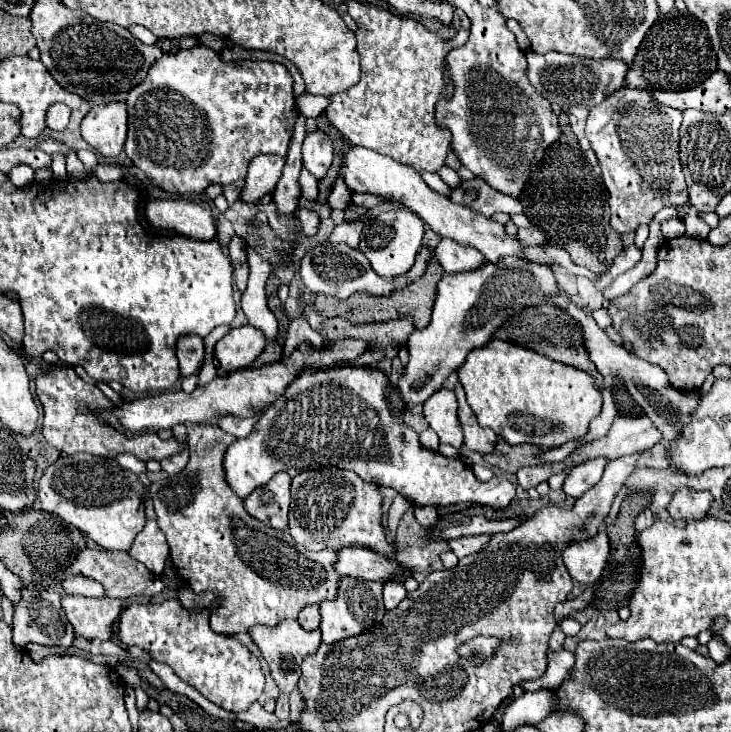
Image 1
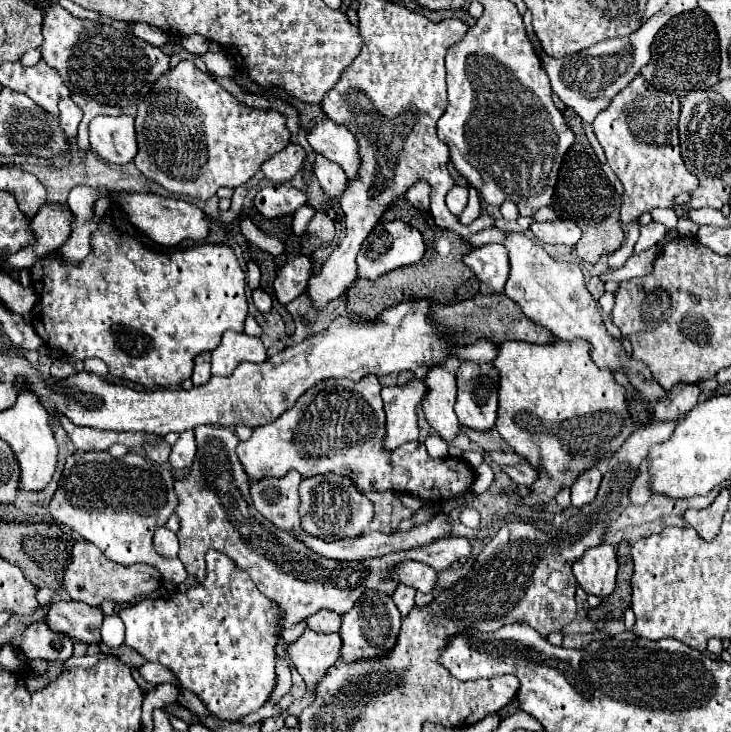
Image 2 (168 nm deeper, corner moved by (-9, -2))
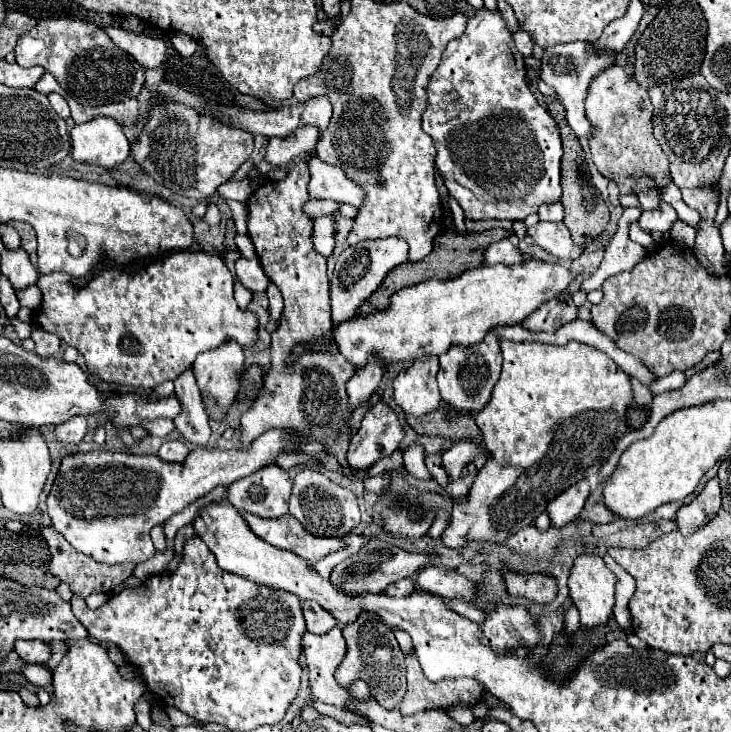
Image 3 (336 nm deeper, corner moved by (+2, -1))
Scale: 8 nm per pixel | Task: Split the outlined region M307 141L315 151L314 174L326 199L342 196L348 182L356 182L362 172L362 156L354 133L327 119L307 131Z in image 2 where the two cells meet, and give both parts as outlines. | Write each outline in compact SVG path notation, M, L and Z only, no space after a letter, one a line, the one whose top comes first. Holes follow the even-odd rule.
M327 119L307 131L307 141L315 154L337 162L347 174L348 182L356 182L362 172L362 156L354 133Z
M315 154L314 174L326 199L342 196L348 186L347 174L343 168L324 155Z

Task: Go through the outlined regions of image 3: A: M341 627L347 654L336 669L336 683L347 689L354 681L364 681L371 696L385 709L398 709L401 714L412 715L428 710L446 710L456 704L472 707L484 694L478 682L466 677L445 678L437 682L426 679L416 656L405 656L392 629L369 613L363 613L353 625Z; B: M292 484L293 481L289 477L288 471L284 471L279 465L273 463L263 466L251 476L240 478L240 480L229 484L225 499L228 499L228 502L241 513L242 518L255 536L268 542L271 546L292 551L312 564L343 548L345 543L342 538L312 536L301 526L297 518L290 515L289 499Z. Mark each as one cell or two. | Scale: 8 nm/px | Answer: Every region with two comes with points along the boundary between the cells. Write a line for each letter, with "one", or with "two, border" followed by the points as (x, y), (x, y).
A: two, border (405, 656), (406, 689), (397, 708)
B: two, border (241, 513), (249, 512), (261, 517), (276, 517), (289, 513)

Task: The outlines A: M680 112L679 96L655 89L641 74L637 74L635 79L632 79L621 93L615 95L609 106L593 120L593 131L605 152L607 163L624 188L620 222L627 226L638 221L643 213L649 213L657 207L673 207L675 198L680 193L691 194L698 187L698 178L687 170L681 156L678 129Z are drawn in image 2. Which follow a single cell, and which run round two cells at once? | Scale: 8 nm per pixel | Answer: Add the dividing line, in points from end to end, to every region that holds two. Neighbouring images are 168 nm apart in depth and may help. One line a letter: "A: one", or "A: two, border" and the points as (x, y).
A: one

